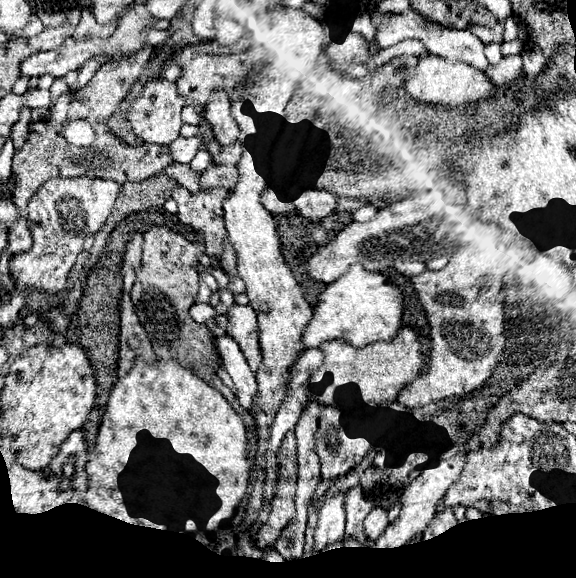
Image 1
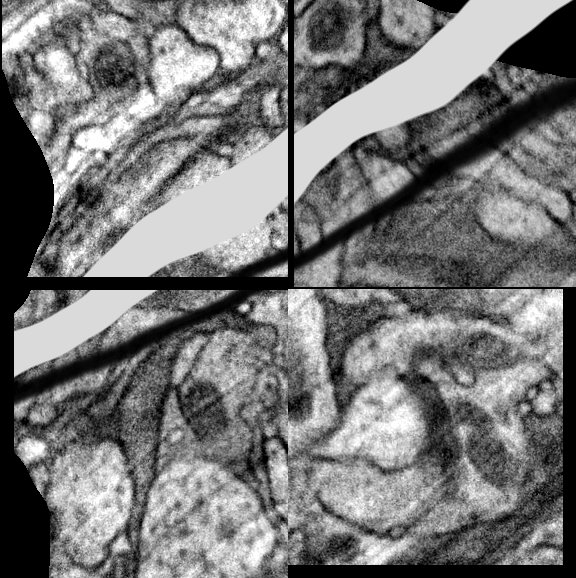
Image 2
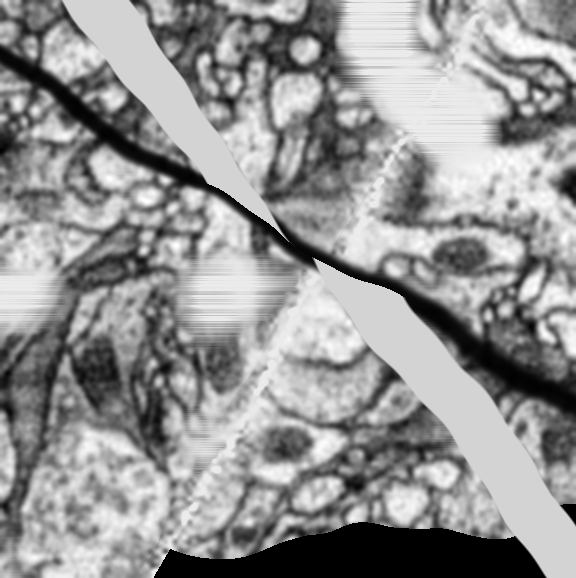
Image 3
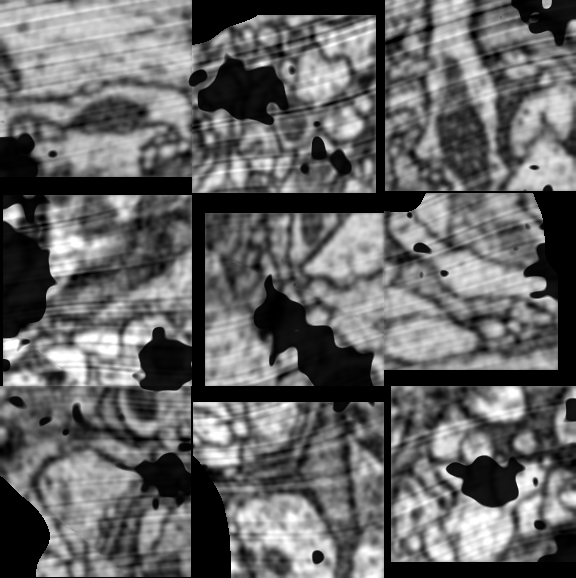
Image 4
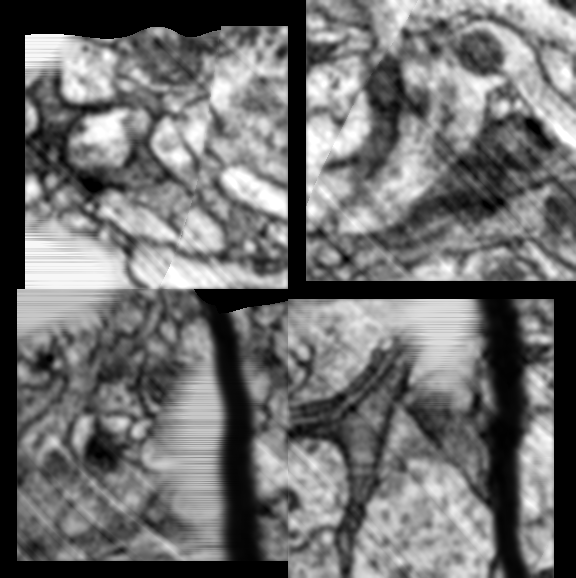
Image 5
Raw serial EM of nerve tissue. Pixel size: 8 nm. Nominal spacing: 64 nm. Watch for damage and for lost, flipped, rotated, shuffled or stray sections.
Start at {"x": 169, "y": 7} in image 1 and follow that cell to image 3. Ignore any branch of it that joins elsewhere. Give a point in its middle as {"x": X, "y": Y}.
{"x": 112, "y": 99}

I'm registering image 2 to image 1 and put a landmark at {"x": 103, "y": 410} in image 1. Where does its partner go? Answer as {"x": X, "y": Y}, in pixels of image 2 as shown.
{"x": 142, "y": 506}

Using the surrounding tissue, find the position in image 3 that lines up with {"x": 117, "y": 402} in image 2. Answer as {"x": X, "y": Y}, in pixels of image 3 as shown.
{"x": 10, "y": 367}

